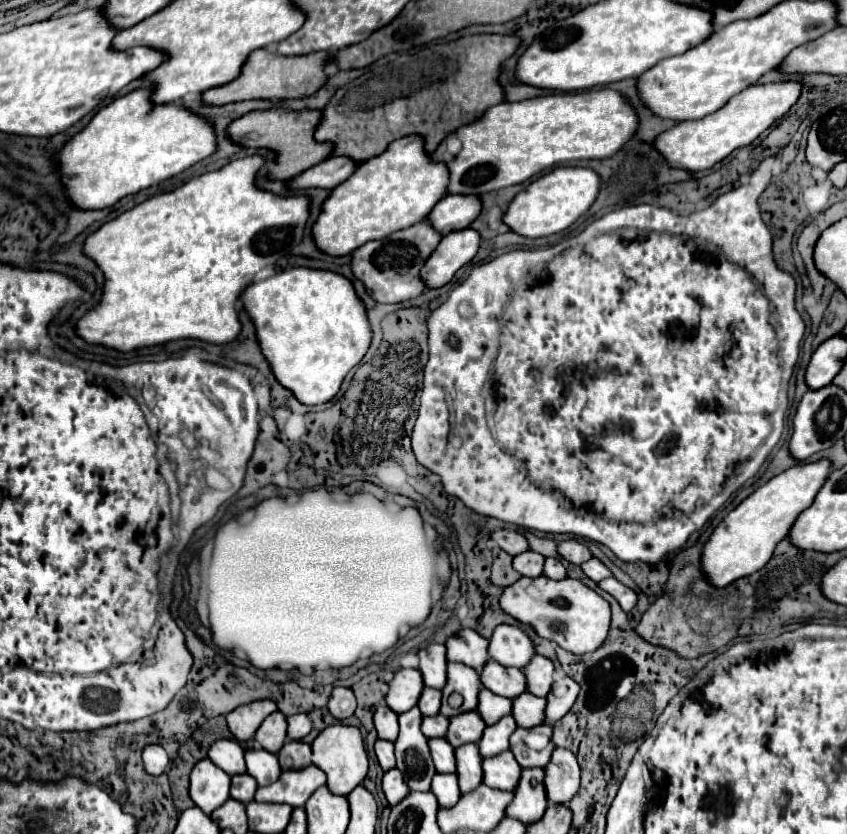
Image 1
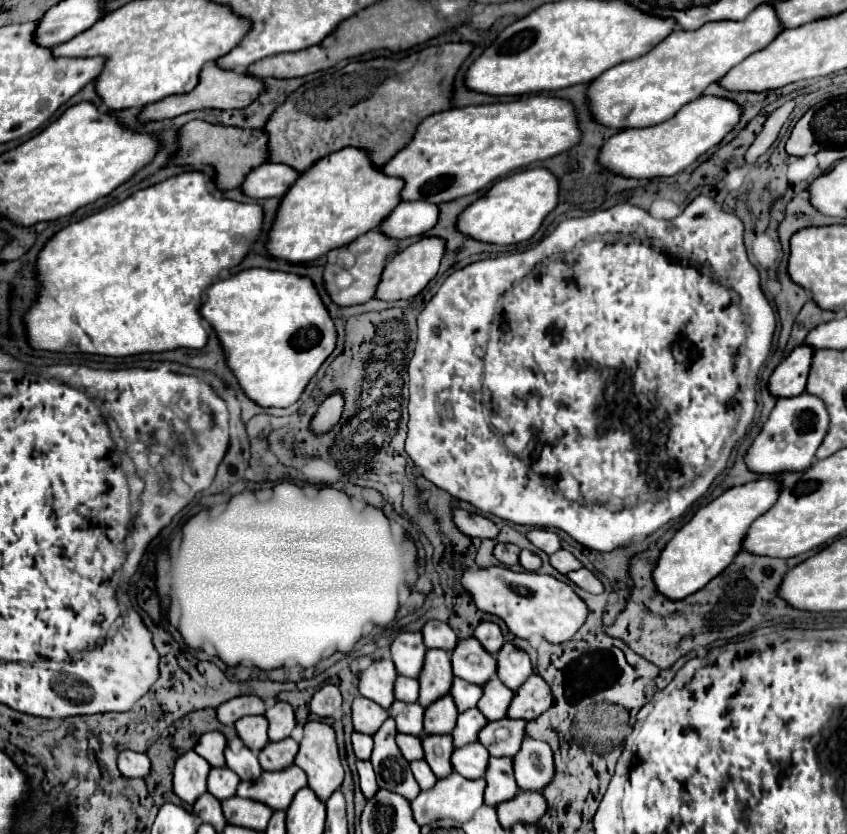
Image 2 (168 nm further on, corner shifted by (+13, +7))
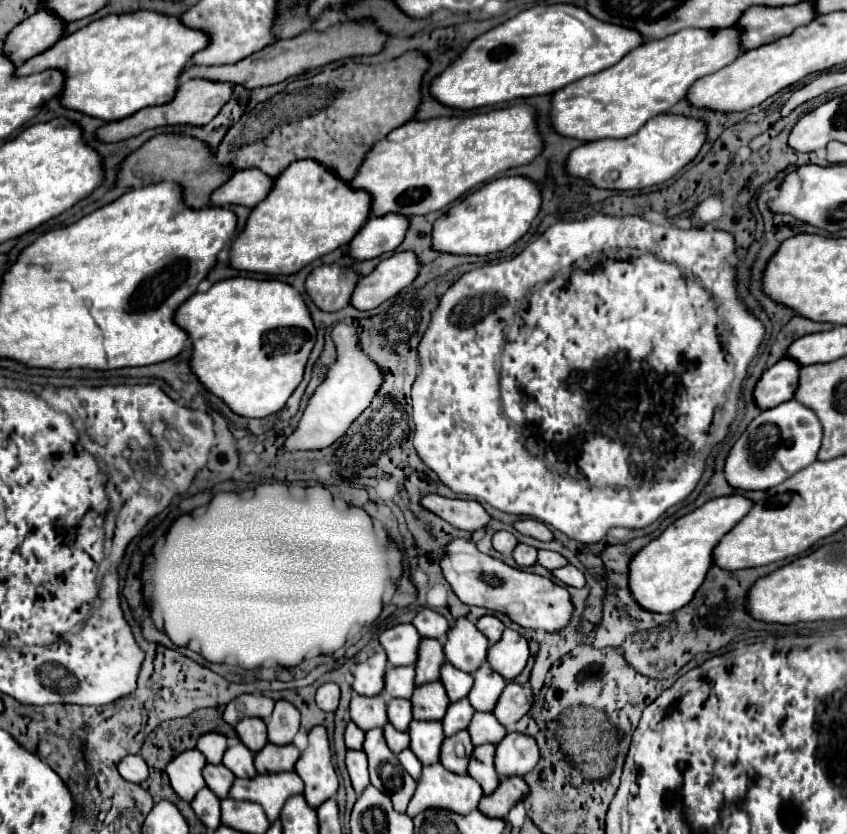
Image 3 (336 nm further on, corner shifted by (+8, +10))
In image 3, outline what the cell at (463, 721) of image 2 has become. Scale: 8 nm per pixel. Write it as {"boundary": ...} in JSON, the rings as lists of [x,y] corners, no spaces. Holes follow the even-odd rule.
{"boundary":[[[461,699],[457,703],[451,703],[445,719],[441,721],[445,737],[451,737],[451,735],[467,729],[469,723],[471,723],[471,719],[473,719],[473,715],[475,715],[475,709],[471,707],[469,699]]]}

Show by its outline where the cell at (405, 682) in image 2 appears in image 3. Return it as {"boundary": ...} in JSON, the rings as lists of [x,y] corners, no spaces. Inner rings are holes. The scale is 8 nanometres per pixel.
{"boundary":[[[389,667],[385,673],[385,691],[391,697],[411,699],[415,691],[415,667]]]}

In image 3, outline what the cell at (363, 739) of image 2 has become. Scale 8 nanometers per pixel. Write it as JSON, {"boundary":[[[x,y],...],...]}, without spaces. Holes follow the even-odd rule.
{"boundary":[[[349,723],[345,729],[347,749],[363,749],[363,741],[365,741],[365,731],[359,729],[355,723]]]}

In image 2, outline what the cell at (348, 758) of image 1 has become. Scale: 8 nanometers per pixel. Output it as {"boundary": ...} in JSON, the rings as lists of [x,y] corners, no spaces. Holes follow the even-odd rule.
{"boundary":[[[308,722],[304,726],[304,738],[294,764],[306,772],[308,786],[320,802],[326,802],[344,780],[334,730],[324,722]]]}

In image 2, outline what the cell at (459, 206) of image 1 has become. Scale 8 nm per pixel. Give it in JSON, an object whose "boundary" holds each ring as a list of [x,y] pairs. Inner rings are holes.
{"boundary":[[[400,202],[384,222],[380,222],[380,230],[392,234],[396,240],[422,236],[428,232],[438,220],[438,206],[430,202]]]}

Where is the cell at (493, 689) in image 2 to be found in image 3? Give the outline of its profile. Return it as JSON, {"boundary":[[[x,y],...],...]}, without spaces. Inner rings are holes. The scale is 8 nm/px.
{"boundary":[[[483,663],[473,677],[475,685],[473,691],[469,693],[471,705],[475,707],[475,711],[493,711],[507,681],[501,675],[497,675],[487,663]]]}

